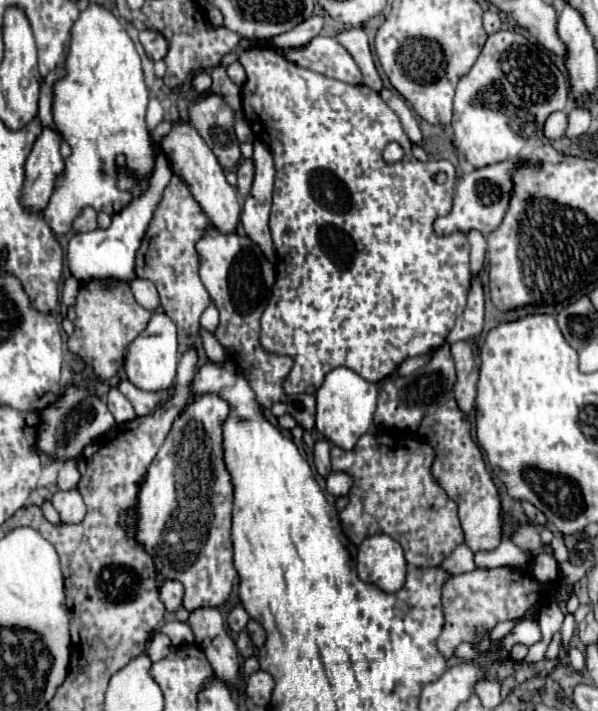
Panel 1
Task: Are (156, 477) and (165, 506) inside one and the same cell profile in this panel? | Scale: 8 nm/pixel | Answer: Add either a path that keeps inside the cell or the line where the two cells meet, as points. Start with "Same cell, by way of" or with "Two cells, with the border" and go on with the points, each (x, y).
Same cell, by way of (162, 492)

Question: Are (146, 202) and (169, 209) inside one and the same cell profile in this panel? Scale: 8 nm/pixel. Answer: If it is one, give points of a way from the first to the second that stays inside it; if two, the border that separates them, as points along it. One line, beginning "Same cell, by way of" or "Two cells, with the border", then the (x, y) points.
Two cells, with the border (136, 276), (136, 258), (139, 257), (143, 237), (147, 232), (157, 207), (163, 200), (165, 189), (171, 182), (174, 174)

